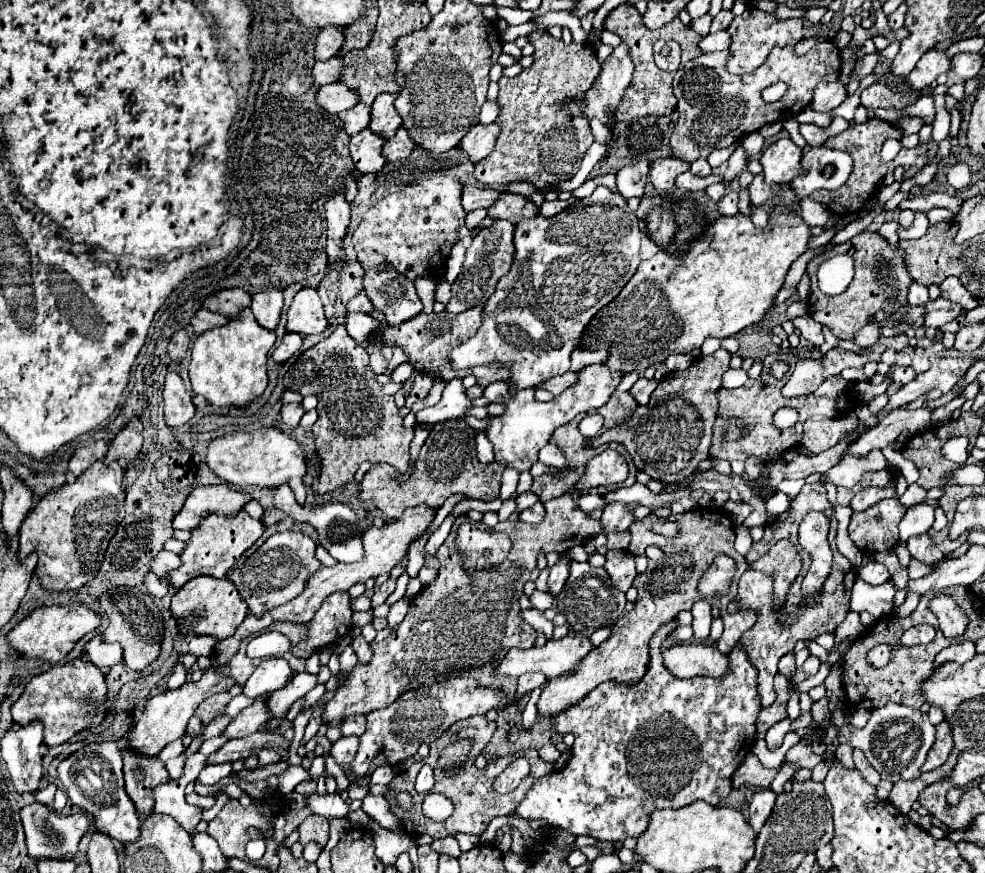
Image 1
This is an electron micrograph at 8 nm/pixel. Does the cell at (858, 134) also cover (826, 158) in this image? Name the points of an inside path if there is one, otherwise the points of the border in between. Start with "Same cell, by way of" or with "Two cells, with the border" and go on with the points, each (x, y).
Two cells, with the border (849, 176), (853, 170), (853, 158), (851, 155), (846, 151), (830, 148), (826, 143)

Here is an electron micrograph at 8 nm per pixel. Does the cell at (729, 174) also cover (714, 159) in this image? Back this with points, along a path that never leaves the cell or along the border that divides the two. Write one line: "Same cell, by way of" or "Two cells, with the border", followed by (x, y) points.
Two cells, with the border (713, 169), (719, 167), (721, 163), (725, 163), (733, 154), (733, 151), (740, 146)

